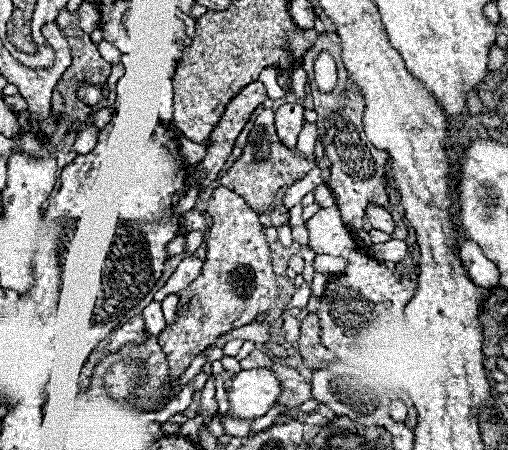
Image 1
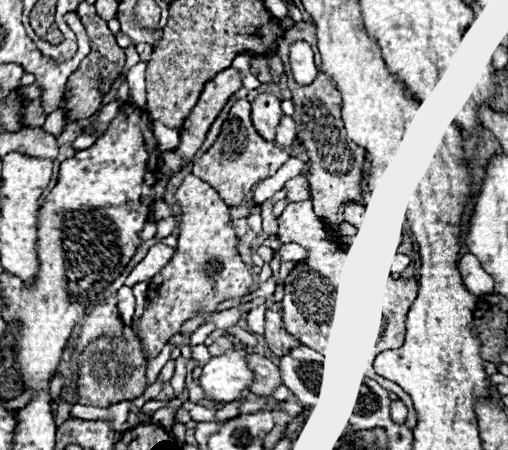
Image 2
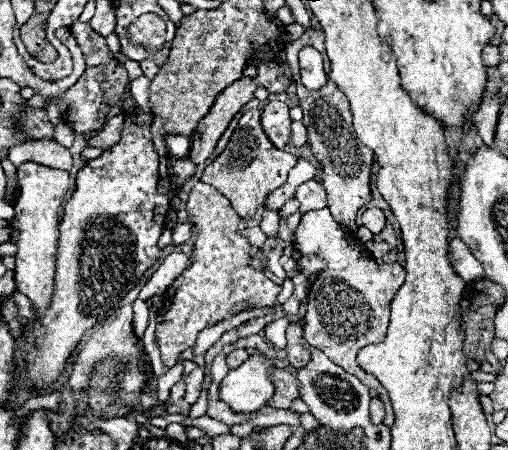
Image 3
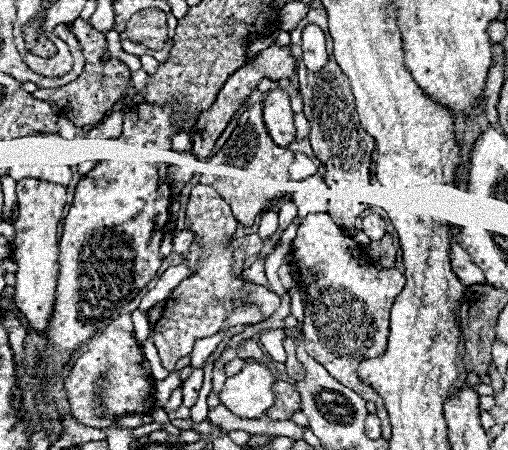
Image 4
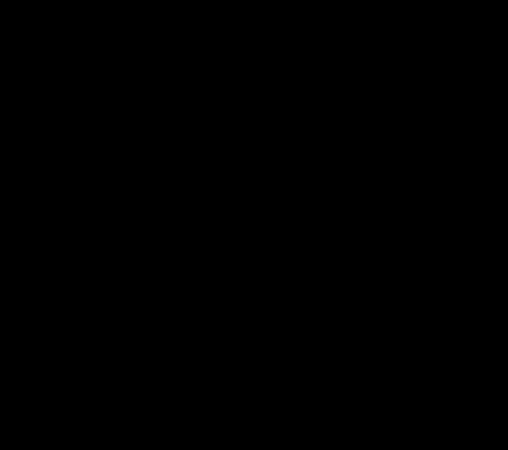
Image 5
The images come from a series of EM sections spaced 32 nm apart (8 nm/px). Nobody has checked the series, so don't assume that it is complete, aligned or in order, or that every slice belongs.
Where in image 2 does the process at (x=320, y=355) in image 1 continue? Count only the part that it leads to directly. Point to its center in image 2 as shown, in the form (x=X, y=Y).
(x=281, y=342)

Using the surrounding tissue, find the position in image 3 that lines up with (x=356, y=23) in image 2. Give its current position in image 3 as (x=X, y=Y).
(x=369, y=32)

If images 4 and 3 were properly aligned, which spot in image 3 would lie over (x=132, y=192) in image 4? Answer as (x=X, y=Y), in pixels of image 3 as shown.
(x=133, y=184)

